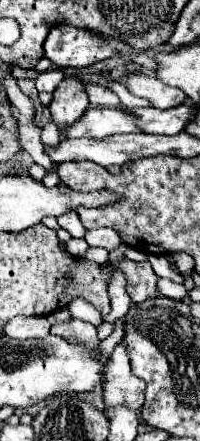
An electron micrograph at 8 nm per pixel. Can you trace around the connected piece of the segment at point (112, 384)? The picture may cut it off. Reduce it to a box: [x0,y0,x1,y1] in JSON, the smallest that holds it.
[103,339,145,411]

